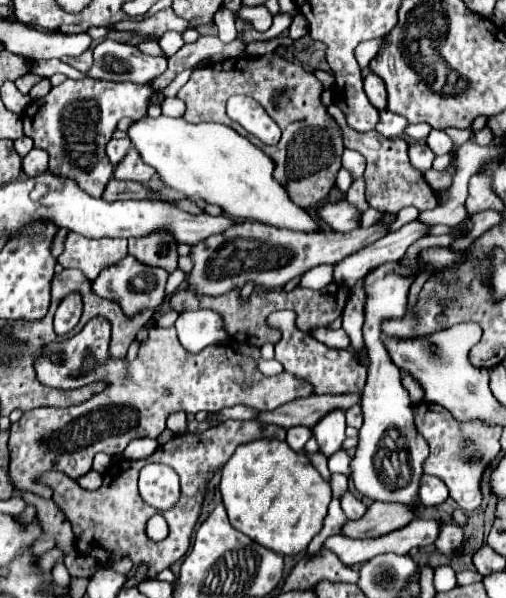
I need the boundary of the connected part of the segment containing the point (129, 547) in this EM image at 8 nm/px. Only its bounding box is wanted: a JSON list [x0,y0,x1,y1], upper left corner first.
[41,420,285,582]

